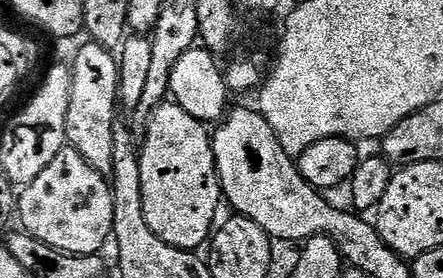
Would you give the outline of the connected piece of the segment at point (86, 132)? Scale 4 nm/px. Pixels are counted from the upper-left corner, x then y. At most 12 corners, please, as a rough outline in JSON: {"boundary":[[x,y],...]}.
{"boundary":[[93,41],[70,63],[68,143],[111,176],[120,64]]}

